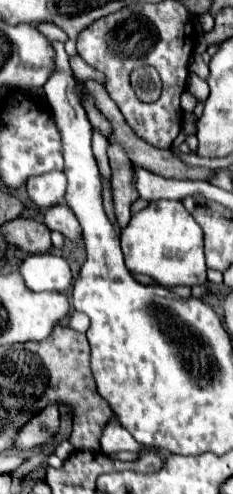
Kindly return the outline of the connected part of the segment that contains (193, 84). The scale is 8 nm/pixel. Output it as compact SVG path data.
M190 74L186 90L188 90L196 100L200 100L200 102L204 102L204 100L208 98L208 82L202 80L202 78L198 78L196 74Z

